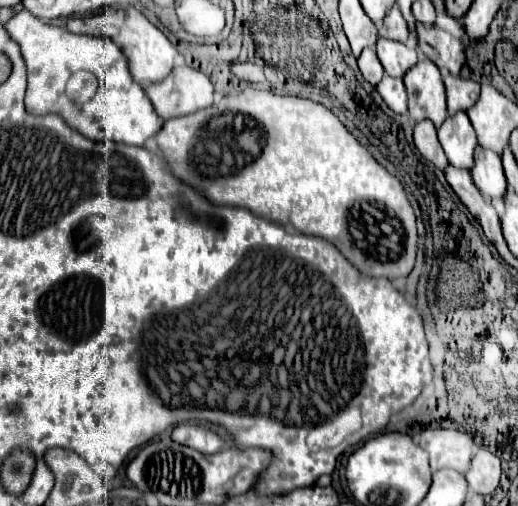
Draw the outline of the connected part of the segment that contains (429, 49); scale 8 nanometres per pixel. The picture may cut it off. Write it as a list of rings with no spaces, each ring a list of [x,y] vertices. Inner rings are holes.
[[[417,24],[417,38],[419,38],[419,50],[433,60],[439,68],[447,68],[453,76],[459,76],[461,66],[465,64],[463,44],[459,38],[451,36],[449,32],[441,30],[439,26],[423,26]]]

